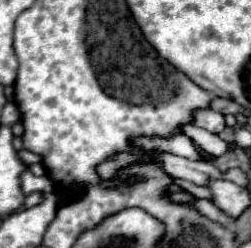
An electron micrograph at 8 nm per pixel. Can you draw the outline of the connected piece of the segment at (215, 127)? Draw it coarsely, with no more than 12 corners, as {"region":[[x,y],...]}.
{"region":[[195,109],[193,125],[219,133],[225,127],[221,113]]}

